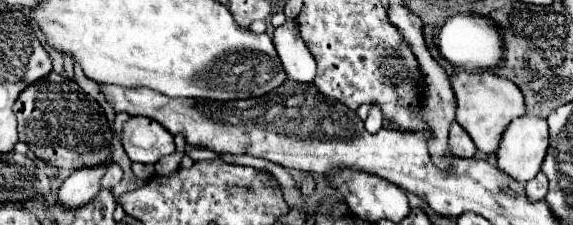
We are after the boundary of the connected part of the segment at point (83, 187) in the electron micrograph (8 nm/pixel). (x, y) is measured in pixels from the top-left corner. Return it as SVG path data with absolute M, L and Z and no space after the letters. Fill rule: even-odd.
M92 166L88 170L74 170L60 188L60 204L66 208L80 208L90 202L102 188L100 180L108 166Z

